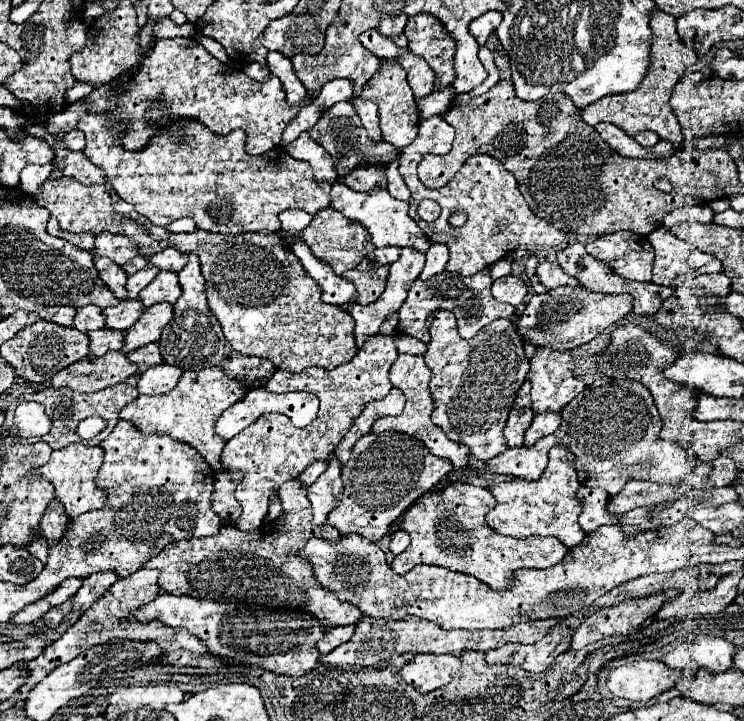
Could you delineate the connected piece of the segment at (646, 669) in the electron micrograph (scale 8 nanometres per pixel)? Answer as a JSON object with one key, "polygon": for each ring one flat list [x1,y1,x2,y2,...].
{"polygon":[[632,661,610,667,608,689,622,699,648,703,660,693,674,687,678,671,668,669,662,661]]}

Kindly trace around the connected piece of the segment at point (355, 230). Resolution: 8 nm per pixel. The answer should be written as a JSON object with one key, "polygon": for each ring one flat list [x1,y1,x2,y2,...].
{"polygon":[[330,207,314,215,310,225,300,231,300,239,310,247,314,257,328,263,336,275,354,269,366,255,370,255,376,249,370,241,370,235,366,233,366,229,362,229,362,225,358,225,358,221,350,221,348,217]]}

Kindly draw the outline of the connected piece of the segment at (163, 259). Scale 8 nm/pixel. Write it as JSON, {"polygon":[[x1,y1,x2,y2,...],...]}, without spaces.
{"polygon":[[164,249,162,253,156,253,156,255,148,257,148,261,154,263,156,267,160,267,160,269,180,273,180,269,184,269,186,263,188,263,188,255,184,255,176,249]]}

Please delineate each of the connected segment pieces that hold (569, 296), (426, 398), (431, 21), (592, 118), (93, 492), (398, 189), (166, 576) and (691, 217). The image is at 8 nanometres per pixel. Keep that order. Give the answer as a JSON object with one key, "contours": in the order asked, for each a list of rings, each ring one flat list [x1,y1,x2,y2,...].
{"contours":[[[558,287,544,295,534,295,522,315,516,319,518,333,534,347,550,347,554,351,570,351,592,341,598,333,618,323,632,311,632,297,592,293,586,287]],[[398,355,398,359,394,361,392,369,390,369,390,383,398,389,404,391,406,395,406,405,404,405,404,411,396,417,382,417,374,423,372,427,372,433,382,433,382,431,400,431,400,433,406,433,406,435,412,435,416,437,418,441,422,441,428,451,436,457,442,457,442,459,448,459,452,463,454,469,462,469,468,465,468,457,470,457,470,449,466,449,464,445,458,445,454,441,450,441,446,437,446,433,434,425,430,421,430,415,432,415,432,409,434,409,434,399,430,397,430,389,428,389,428,383,430,383,430,377,432,377,432,371,426,369,426,363,422,357,418,355]],[[418,13,408,19,404,35,408,39,408,51,422,57,428,63,428,67,434,71,434,75,436,75,434,89,452,85,454,77,456,77,456,73,454,73,454,37,450,37,450,33,446,33,444,25,440,21,436,21,436,17,430,13]],[[654,9,650,17,650,29,652,29,652,45,650,45,650,69,646,71,646,77,642,79,642,85,634,89,632,93,620,93,620,95,610,95,602,97,600,101,594,101,592,105,584,107,580,111,580,117,588,125,598,125,600,121,608,121,612,125,620,125,620,129,634,137,636,133,642,131,654,131,660,135,660,139,668,139,672,143,682,143,680,135,680,125,670,111,670,95,672,87,680,81,680,77,692,69,698,63,698,53,694,53,678,35,676,31,676,19]],[[76,443,76,445,68,445,60,451,52,451,50,461,46,465,34,469,32,473,46,477,54,485,58,501,66,507,66,515,70,519,74,519,86,511,102,509,102,505,106,503,106,493,94,485,94,479,98,475,102,459,104,459,102,447,86,447,82,443]],[[398,159,388,165,386,177,388,177,388,193,390,193,394,199,410,201,410,191,408,191,408,187,406,187,406,183,402,181,402,175,398,173]],[[286,481,278,489,278,497,282,503,282,515,276,521,264,523,256,531,240,531,236,527,220,527,220,531,212,537,194,537,190,541,178,541,170,543,162,553,158,553,152,561,146,563,150,569,160,569,158,585,162,591,172,595,192,595,198,599,212,599,222,603,256,603,256,605,268,605,268,607,282,607,282,609,296,609,314,615,324,629,340,627,340,625,356,625,364,615,356,605,350,605,346,601,340,601,336,593,328,591,326,587,318,585,310,561,300,557,300,551,304,549,306,541,310,537,322,537,326,541,338,539,338,529,332,525,316,527,312,525,312,509,310,501,306,497,306,487,300,481]],[[692,205,692,207,680,207,670,211,664,217,664,227,672,227,676,223,684,223,684,221,698,221,698,223,710,223,712,221,714,211,708,205]]]}

